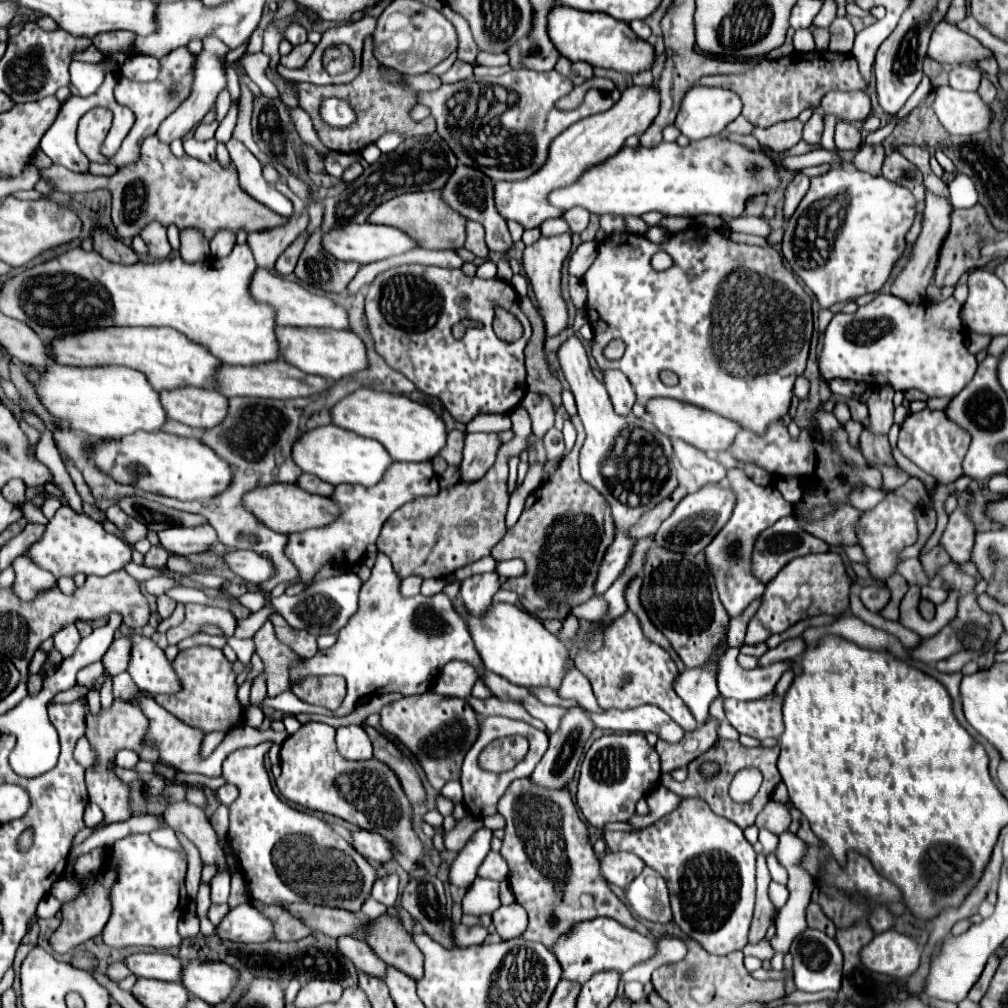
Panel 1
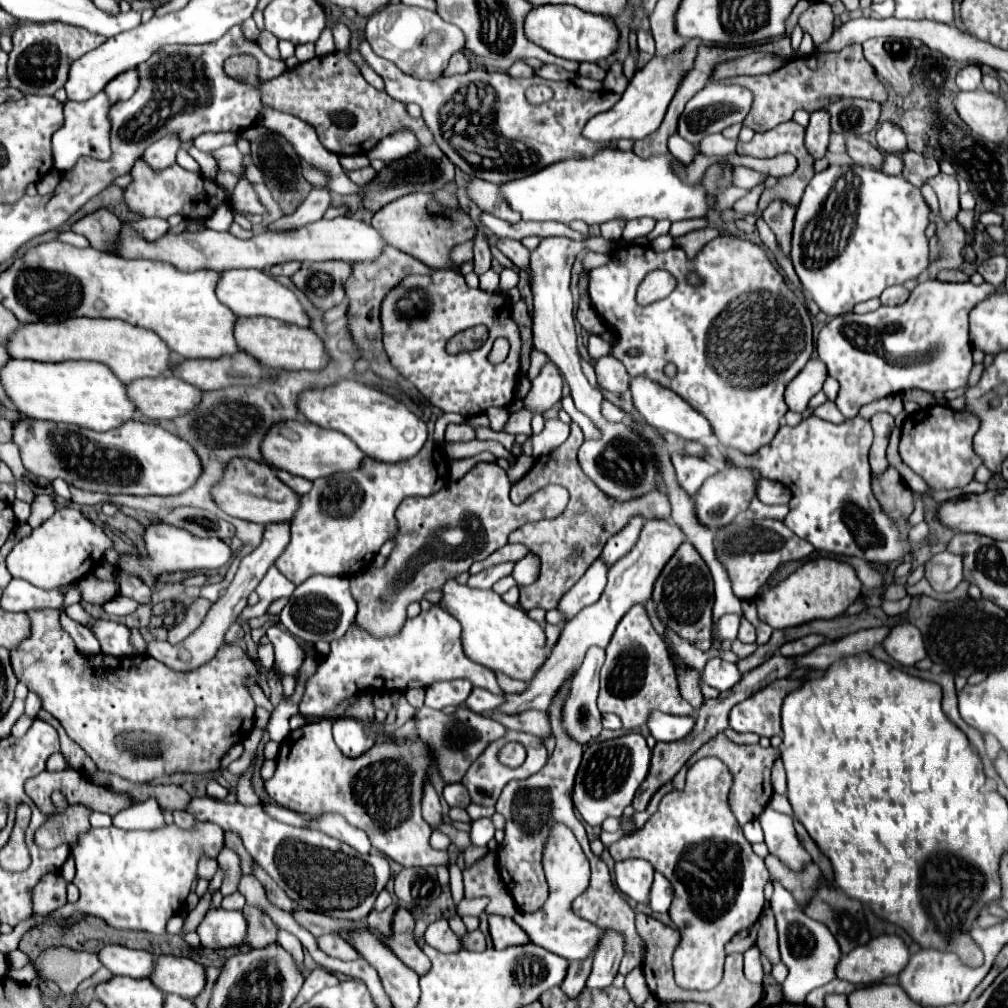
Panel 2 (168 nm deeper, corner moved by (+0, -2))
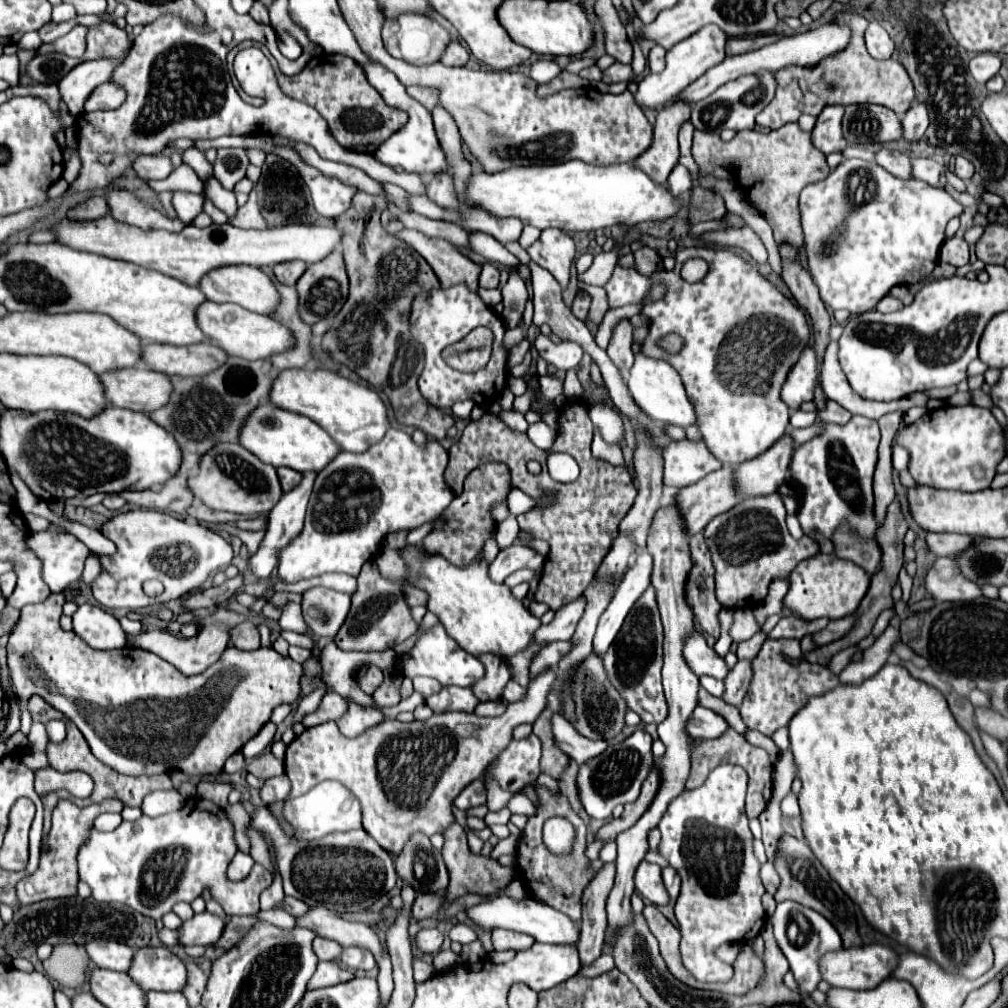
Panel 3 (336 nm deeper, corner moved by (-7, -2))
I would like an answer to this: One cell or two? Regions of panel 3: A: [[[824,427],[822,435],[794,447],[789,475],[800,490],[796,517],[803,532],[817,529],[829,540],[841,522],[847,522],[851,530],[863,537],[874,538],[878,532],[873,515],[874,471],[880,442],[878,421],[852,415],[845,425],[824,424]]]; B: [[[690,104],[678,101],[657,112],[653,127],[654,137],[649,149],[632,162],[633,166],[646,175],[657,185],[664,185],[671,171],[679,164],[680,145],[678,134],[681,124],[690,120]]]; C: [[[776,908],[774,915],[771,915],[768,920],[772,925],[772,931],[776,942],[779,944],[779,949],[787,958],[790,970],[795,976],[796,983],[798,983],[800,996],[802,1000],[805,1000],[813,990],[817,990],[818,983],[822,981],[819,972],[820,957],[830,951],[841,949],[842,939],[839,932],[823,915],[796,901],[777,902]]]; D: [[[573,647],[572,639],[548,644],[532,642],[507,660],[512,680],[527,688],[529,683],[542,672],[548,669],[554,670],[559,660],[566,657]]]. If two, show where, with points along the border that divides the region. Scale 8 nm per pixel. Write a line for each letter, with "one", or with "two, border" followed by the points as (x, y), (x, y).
A: one
B: one
C: one
D: two, border (544, 644), (530, 659), (528, 664), (530, 681)

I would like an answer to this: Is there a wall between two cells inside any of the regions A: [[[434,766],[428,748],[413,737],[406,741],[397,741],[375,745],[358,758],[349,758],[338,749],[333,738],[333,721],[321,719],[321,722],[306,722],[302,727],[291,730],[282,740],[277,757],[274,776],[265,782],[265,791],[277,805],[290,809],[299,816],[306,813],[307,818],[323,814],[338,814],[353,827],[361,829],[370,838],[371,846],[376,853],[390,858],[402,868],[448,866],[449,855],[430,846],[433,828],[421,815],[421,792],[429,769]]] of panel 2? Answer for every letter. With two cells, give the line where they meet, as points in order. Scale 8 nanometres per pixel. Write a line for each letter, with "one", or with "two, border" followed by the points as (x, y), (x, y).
A: one

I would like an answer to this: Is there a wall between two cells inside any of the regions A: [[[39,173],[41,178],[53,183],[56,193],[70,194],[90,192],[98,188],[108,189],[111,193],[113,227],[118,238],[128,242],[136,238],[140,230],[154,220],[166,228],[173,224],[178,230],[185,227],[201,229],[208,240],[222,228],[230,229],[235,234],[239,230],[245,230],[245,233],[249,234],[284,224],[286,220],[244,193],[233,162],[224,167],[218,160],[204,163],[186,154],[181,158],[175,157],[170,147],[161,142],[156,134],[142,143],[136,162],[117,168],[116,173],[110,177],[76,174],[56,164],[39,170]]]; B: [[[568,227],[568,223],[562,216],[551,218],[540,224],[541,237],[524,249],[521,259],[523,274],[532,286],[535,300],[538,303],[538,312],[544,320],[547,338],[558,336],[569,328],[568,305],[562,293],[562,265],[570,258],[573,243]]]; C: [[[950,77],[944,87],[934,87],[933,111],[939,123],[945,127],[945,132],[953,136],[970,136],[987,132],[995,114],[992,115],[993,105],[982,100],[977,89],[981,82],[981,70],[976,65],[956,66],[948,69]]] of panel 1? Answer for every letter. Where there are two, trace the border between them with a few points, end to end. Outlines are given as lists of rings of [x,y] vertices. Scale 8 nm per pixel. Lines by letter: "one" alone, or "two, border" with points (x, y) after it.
A: one
B: two, border (569, 232), (555, 234), (541, 236)
C: two, border (946, 84), (960, 90), (976, 92)

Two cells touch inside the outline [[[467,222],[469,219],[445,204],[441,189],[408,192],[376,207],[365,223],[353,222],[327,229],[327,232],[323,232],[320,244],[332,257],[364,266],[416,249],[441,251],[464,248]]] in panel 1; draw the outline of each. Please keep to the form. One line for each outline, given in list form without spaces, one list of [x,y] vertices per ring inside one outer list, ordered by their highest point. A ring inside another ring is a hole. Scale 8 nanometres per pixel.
[[[437,189],[408,192],[393,197],[376,207],[367,222],[397,227],[416,242],[417,249],[441,251],[464,248],[469,219],[445,204],[441,198],[441,189]]]
[[[370,222],[356,223],[335,226],[323,232],[320,241],[322,249],[336,259],[344,261],[354,261],[361,266],[367,263],[373,263],[389,257],[398,257],[401,253],[416,251],[417,246],[407,233],[397,229],[397,227],[386,226],[381,224],[372,224]]]

